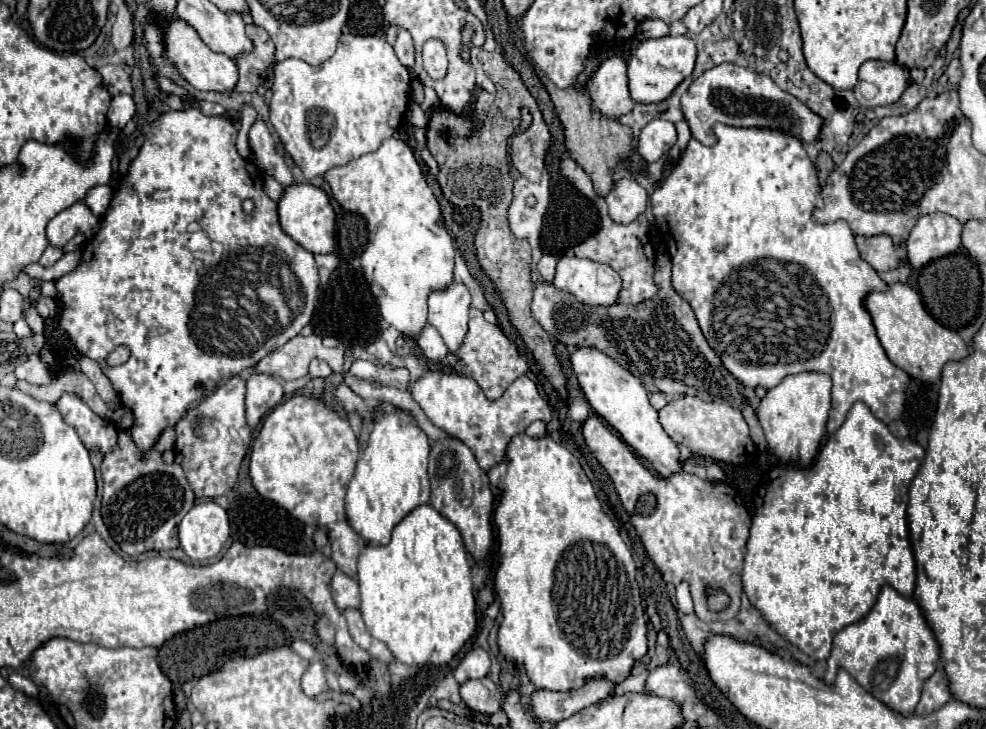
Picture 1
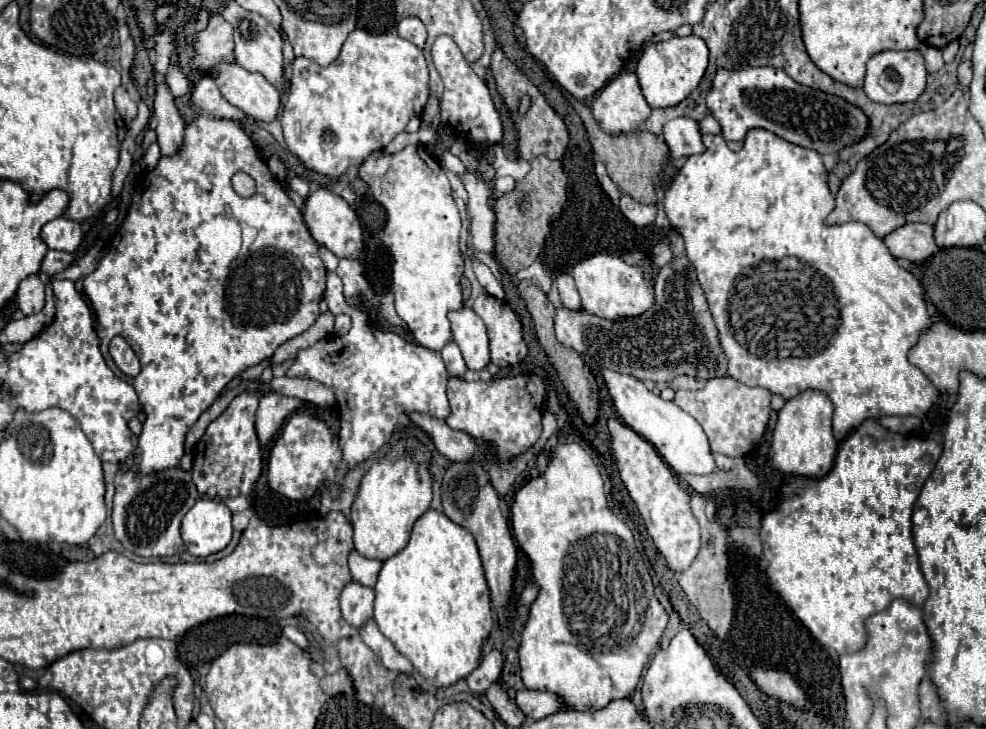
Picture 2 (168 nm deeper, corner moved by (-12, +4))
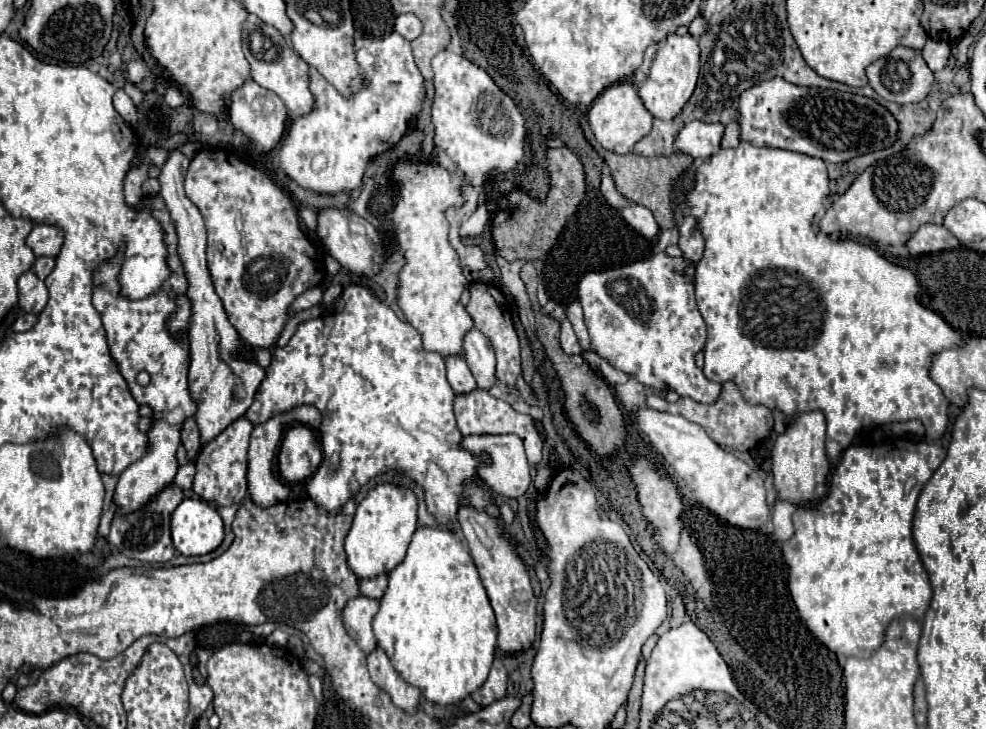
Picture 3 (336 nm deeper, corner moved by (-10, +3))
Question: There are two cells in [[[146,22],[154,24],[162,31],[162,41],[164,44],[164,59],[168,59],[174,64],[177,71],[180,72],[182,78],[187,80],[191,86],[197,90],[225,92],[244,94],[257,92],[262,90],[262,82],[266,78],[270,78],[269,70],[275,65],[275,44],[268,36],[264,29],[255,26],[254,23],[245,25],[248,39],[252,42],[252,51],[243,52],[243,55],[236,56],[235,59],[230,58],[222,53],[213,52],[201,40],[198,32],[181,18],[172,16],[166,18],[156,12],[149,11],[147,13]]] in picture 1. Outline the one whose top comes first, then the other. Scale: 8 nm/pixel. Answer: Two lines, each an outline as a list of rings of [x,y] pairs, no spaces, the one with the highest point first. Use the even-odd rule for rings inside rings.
[[[156,12],[147,13],[146,22],[154,24],[162,31],[162,41],[164,44],[164,59],[168,59],[174,64],[182,78],[187,80],[191,86],[197,90],[232,93],[238,82],[238,68],[233,62],[233,58],[222,53],[213,52],[201,40],[198,32],[181,18],[172,16],[166,18]]]
[[[254,23],[245,25],[248,39],[252,42],[252,51],[233,59],[238,68],[238,82],[233,89],[236,94],[257,92],[262,90],[262,82],[270,78],[269,70],[275,65],[275,44],[264,29]]]

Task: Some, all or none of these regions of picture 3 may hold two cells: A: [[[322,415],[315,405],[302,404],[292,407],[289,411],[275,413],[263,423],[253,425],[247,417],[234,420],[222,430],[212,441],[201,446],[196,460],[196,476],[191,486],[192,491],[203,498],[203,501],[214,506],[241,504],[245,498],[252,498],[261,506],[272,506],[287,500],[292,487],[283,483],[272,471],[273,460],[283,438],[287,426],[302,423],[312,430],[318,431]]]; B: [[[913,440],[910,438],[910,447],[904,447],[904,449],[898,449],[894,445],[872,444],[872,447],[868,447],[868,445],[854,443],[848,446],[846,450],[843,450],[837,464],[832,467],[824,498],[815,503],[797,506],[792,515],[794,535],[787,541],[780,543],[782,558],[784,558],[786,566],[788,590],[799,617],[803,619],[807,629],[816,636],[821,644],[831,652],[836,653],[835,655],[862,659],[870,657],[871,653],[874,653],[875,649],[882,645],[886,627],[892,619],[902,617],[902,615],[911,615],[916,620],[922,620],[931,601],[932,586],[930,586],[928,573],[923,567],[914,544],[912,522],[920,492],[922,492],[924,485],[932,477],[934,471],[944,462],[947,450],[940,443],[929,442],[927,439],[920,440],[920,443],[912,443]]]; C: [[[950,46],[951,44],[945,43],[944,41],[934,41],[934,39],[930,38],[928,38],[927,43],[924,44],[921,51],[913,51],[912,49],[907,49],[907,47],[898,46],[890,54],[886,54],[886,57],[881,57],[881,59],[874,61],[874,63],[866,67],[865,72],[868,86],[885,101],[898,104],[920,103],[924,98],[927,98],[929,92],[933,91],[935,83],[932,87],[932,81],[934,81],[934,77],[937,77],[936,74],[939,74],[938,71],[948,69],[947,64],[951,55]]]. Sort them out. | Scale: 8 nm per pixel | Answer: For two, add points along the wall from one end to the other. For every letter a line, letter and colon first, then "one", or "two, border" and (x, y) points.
A: two, border (253, 425), (247, 448), (246, 478), (248, 496)
B: one
C: two, border (921, 51), (921, 59), (936, 73)

